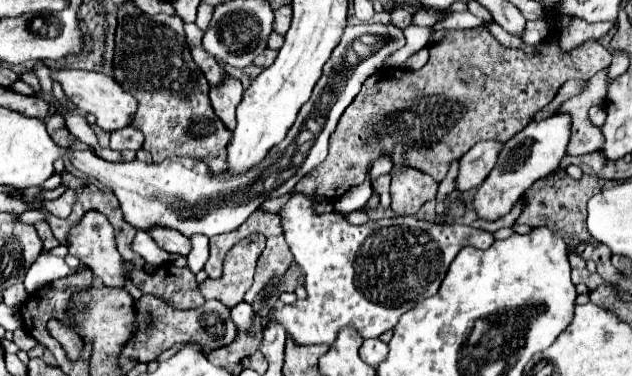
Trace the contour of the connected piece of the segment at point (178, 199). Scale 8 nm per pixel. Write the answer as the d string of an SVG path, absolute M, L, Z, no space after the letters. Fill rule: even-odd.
M361 23L355 27L347 27L341 35L341 43L333 49L329 61L323 67L323 75L317 81L311 99L301 107L297 121L293 123L293 127L289 129L287 137L275 145L261 163L257 163L255 167L251 167L245 173L221 173L221 175L213 175L209 173L209 167L205 165L205 161L201 159L193 159L193 157L169 157L163 163L143 163L143 161L131 161L131 163L109 163L99 159L93 151L73 151L69 153L69 159L73 161L73 165L83 171L89 173L91 177L95 177L97 181L101 181L103 185L107 185L109 189L113 189L113 193L119 199L119 205L123 209L123 219L133 225L139 231L149 231L151 227L167 227L167 229L175 229L179 233L183 233L185 237L193 237L193 235L205 235L205 237L213 237L213 235L221 235L221 233L229 233L235 231L255 209L261 207L261 203L269 197L281 197L293 191L293 187L297 185L297 181L309 173L313 167L317 167L321 161L325 161L327 157L327 141L329 135L335 131L335 125L339 121L339 117L343 115L343 111L347 109L347 105L355 99L355 95L361 91L361 85L365 83L365 79L373 73L377 73L383 65L383 61L395 53L397 49L401 49L405 45L405 37L403 31L393 27L393 25L381 25L381 23ZM353 49L353 59L351 61L343 61L347 51Z

